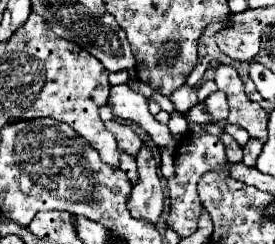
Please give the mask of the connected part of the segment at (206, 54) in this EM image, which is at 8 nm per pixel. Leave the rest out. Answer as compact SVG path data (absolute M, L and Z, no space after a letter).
M226 19L226 21L220 21L220 23L210 23L210 25L202 31L200 41L198 41L198 65L196 65L194 71L190 73L186 85L196 87L198 81L202 79L202 75L206 73L206 67L208 67L212 61L220 61L220 49L218 49L218 45L216 45L214 35L216 35L220 29L228 27L228 23L232 23L232 21Z

